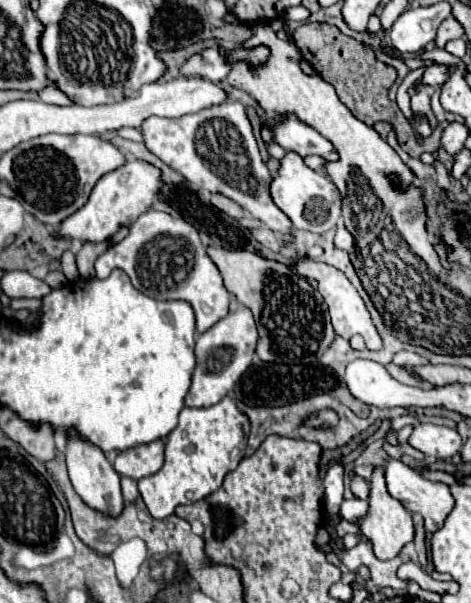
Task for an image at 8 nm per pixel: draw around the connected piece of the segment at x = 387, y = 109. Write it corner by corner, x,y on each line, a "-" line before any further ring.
307,22
307,24
299,26
291,36
293,36
293,42
299,48
301,56
317,70
317,74
323,80
333,84
341,102
347,104
347,108
351,110
351,114
357,120
361,120
367,126
373,126
379,120
387,120
397,130
397,138
399,138
401,148
411,156
421,156
423,152
435,152
439,148
441,134
449,122
441,122
433,130
433,136
425,138
425,142
419,146
415,142
415,134
413,134
411,124
405,120
399,106
387,98
387,92
395,82
395,76
393,76
395,70
381,64
379,60
375,60
375,56
369,48
355,42
353,38
343,36
335,26
331,26
331,30
329,30
327,24
319,24
319,22

